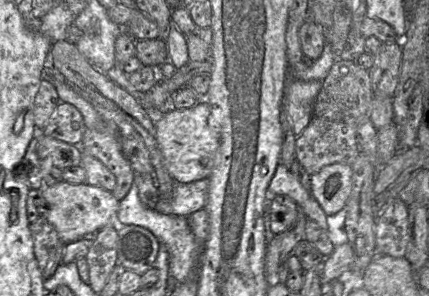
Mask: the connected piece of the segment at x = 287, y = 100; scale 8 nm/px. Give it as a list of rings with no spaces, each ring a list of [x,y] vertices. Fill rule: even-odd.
[[[294,78],[285,87],[283,109],[296,138],[311,119],[313,104],[322,88],[322,82],[319,80],[302,81]]]

